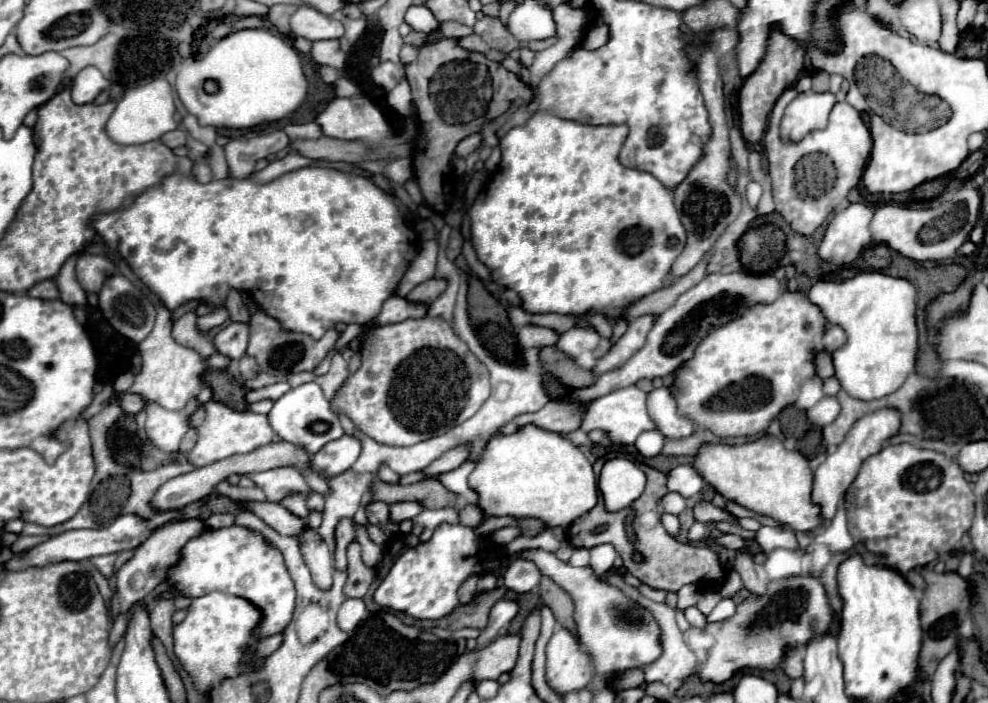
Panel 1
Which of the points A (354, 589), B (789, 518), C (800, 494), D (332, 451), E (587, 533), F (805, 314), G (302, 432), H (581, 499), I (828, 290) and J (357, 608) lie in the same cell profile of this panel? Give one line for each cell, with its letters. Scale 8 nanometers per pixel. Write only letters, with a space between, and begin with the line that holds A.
A
B C
D
E
F
G
H
I
J

